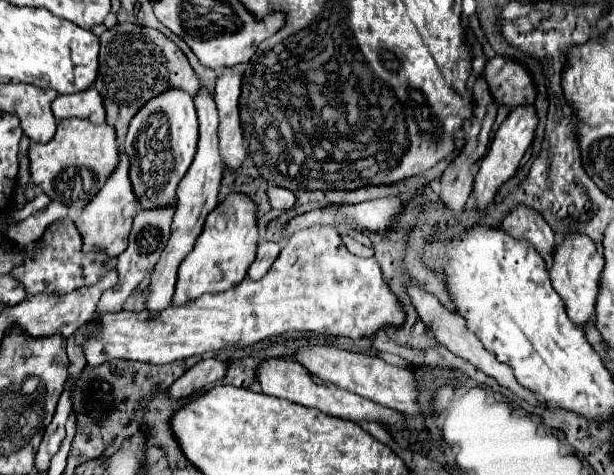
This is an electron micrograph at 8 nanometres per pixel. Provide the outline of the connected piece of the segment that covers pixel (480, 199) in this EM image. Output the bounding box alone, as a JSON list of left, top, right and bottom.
[473,105,537,213]

